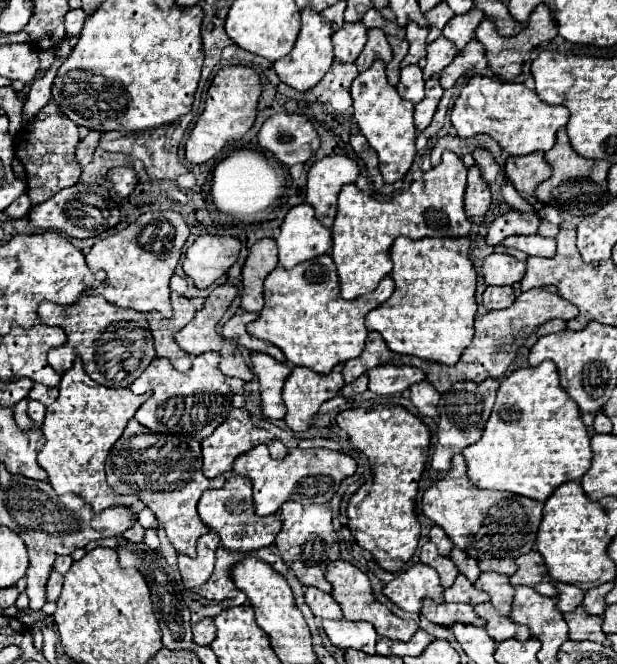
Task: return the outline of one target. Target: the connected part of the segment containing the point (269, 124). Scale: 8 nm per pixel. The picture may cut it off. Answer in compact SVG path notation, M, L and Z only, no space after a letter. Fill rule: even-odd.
M273 114L263 122L257 136L259 146L285 166L307 162L319 148L313 124L301 114Z

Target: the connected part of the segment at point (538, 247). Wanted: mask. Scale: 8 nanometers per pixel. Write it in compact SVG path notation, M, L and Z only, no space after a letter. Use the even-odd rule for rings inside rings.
M537 234L535 236L511 236L511 238L505 238L499 246L521 250L527 256L551 258L555 254L555 240L553 238L541 238Z

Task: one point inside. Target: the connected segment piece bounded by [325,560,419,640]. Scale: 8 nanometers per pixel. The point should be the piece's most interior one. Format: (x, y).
(351, 588)

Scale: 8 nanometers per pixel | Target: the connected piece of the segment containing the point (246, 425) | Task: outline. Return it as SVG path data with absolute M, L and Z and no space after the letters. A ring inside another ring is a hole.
M233 408L231 414L223 420L223 424L219 424L217 430L201 442L201 448L203 448L203 474L205 474L207 478L215 478L215 476L225 474L227 470L231 470L231 462L233 462L239 454L251 450L253 446L257 446L257 444L261 444L261 442L269 446L271 458L283 458L283 456L287 454L287 448L283 446L281 440L277 440L271 432L267 432L267 430L257 428L257 426L251 424L249 412L247 412L245 408Z

